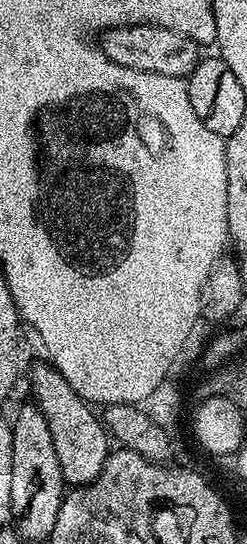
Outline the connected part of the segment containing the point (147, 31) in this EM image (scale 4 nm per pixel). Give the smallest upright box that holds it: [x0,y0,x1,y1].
[98,25,202,79]

